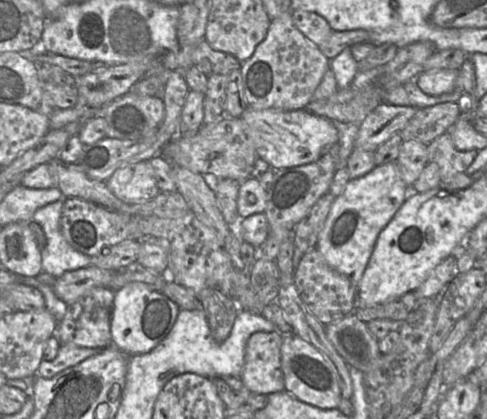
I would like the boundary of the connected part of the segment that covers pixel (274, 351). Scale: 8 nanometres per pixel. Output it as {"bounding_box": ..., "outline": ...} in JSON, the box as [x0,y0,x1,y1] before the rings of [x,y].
{"bounding_box":[240,331,284,396],"outline":[[[278,331],[255,332],[248,338],[240,379],[250,393],[268,396],[284,390],[281,344],[282,335]]]}

